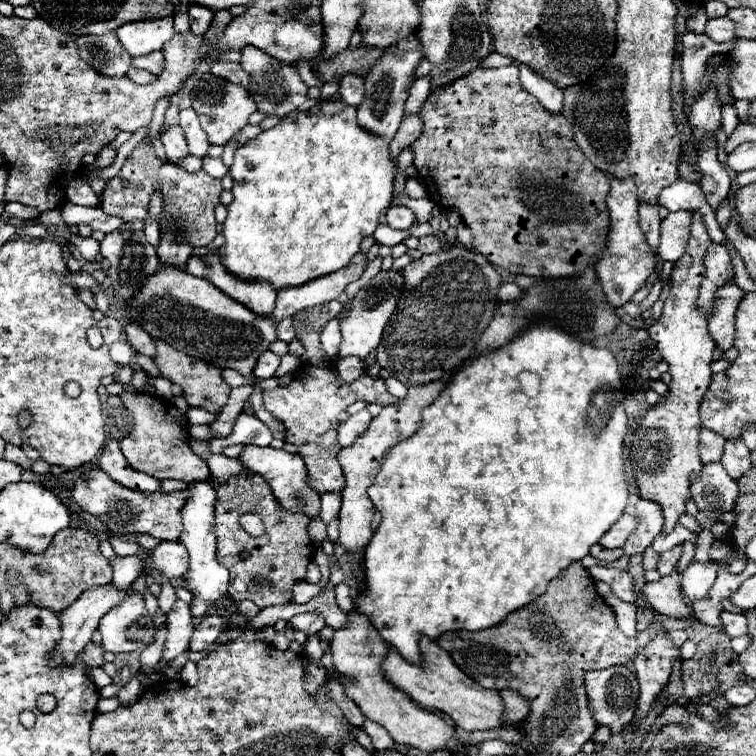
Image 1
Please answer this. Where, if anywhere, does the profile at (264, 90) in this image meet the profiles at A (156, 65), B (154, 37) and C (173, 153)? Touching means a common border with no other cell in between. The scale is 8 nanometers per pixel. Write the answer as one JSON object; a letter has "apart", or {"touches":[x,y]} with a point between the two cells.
{"A":"apart","B":"apart","C":"apart"}

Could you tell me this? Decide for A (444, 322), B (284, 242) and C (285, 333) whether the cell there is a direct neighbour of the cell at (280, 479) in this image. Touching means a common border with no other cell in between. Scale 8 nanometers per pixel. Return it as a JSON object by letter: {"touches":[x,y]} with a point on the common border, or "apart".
{"A":"apart","B":"apart","C":"apart"}

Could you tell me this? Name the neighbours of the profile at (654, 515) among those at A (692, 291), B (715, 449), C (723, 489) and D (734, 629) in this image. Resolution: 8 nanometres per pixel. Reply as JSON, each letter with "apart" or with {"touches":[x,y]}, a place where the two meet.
{"A":{"touches":[660,508]},"B":"apart","C":"apart","D":"apart"}

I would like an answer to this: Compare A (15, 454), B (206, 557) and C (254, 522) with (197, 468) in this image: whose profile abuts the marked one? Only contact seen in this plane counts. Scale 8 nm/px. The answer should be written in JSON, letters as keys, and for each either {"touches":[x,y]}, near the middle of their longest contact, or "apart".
{"A":"apart","B":{"touches":[200,480]},"C":"apart"}

